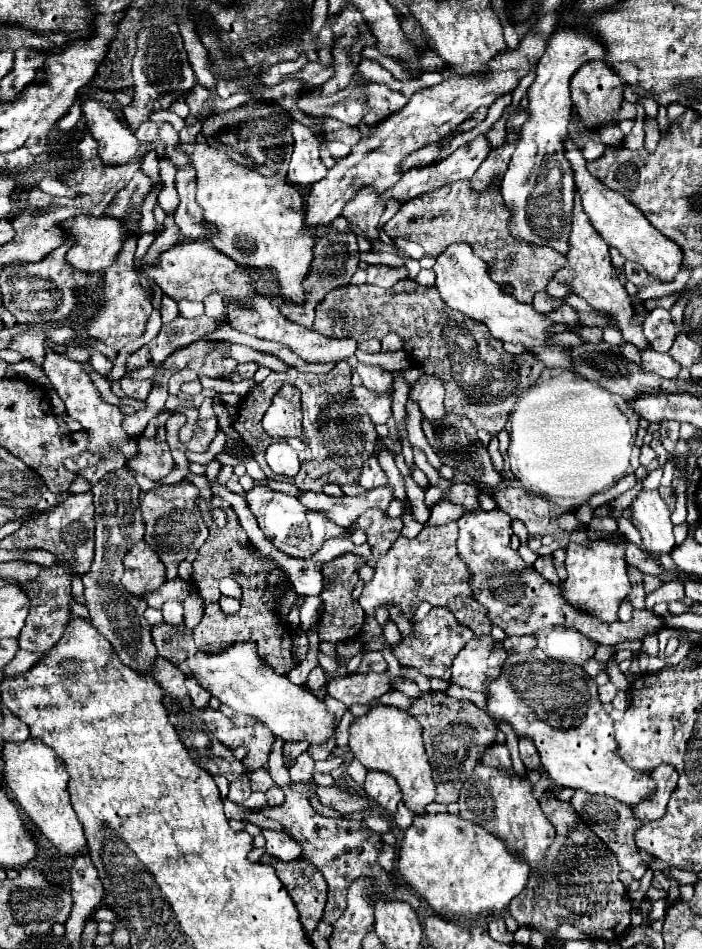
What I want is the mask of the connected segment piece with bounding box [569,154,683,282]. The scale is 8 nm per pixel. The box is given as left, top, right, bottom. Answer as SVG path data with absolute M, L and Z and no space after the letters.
M571 154L569 162L575 172L575 188L581 196L583 210L587 212L593 228L601 234L601 238L609 246L615 246L627 260L641 264L649 272L649 276L661 282L671 282L683 266L683 250L679 250L679 246L675 246L675 242L671 242L667 236L659 234L659 230L655 230L655 226L649 224L643 212L631 202L627 202L623 194L613 192L605 188L599 180L595 180L585 166L587 160L583 158L583 154L577 154L577 158L573 158Z

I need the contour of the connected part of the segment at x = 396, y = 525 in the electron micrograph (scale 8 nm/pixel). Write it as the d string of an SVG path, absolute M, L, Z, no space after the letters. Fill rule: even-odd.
M367 510L367 514L363 514L357 524L361 524L359 530L367 534L367 542L371 546L375 562L379 562L381 554L385 554L391 548L391 542L395 542L389 538L397 538L403 528L401 518L389 518L381 510Z

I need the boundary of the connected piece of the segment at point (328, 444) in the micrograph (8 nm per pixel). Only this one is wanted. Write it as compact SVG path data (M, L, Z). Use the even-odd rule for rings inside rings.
M339 362L329 374L307 374L299 372L297 368L289 366L285 372L271 372L263 382L257 384L255 390L251 390L257 400L261 392L269 392L273 388L281 388L281 382L289 382L301 390L301 404L303 404L303 442L299 444L299 438L291 438L289 444L297 450L301 470L297 476L279 476L270 470L265 457L265 448L273 444L273 438L265 432L253 440L255 459L268 478L276 481L285 481L295 485L302 491L322 492L325 484L335 483L341 485L358 484L361 468L375 448L375 426L367 418L365 410L355 406L349 394L351 384L351 366L347 362ZM351 418L351 424L343 424Z

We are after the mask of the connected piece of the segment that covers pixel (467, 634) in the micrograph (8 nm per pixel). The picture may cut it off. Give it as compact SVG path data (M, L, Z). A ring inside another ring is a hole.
M437 606L423 618L423 628L421 628L421 622L419 622L419 626L415 628L413 638L403 638L403 642L399 646L395 646L393 652L403 666L413 666L427 678L437 676L441 680L449 680L451 678L451 662L453 662L455 654L471 638L473 638L471 630L467 630L467 626L457 622L457 618L451 614L451 610L447 610L443 606Z

